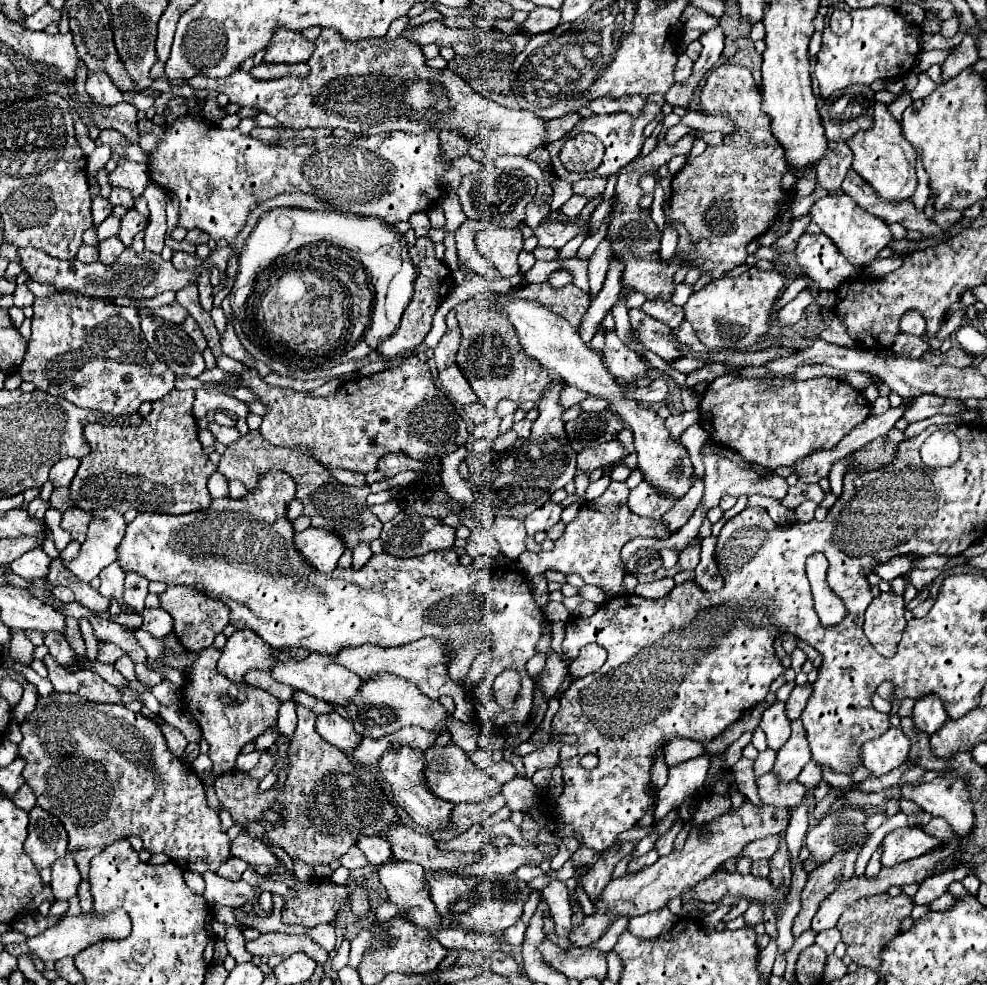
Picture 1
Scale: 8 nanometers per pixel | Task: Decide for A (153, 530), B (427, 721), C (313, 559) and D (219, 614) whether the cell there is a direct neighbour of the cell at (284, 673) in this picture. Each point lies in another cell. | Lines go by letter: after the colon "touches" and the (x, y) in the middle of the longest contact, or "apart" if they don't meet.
A: touches (323, 654)
B: touches (357, 694)
C: apart
D: apart

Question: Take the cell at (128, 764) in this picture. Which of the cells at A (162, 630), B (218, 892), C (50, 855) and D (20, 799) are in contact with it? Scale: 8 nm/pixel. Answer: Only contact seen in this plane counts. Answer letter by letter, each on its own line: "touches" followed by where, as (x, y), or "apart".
A: apart
B: touches (209, 870)
C: touches (60, 821)
D: touches (33, 792)

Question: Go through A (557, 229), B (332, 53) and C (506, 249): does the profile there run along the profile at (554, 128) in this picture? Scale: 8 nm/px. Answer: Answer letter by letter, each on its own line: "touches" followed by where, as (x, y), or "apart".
A: apart
B: touches (545, 131)
C: apart

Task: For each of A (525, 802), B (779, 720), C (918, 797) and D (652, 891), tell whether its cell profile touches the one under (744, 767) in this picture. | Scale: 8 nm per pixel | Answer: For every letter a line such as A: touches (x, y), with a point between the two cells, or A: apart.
A: apart
B: apart
C: apart
D: touches (755, 804)

